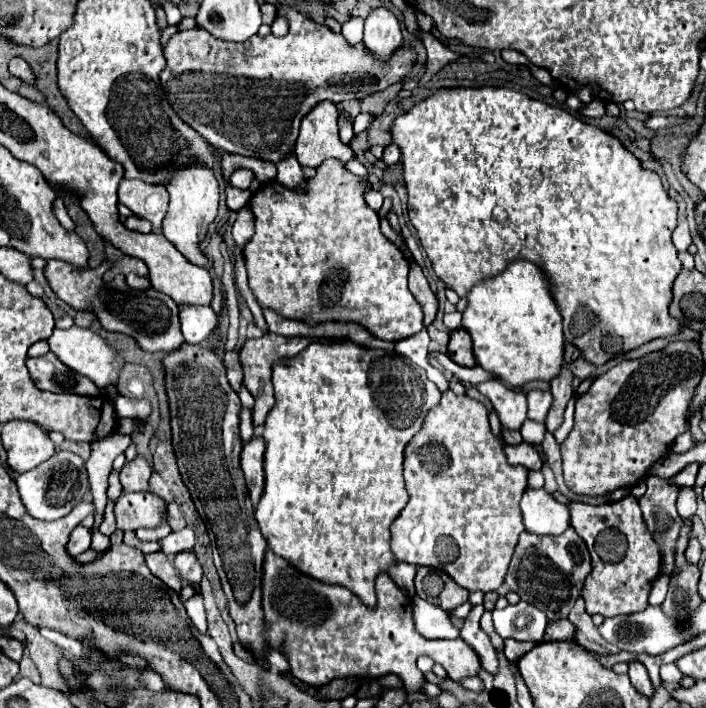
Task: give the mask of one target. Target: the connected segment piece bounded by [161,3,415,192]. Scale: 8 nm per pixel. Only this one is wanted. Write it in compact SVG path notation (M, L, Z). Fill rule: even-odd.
M270 3L261 5L263 23L271 26L277 12L283 12L289 20L289 32L283 38L273 36L251 36L243 44L231 44L207 34L203 28L179 30L175 32L164 49L167 60L165 70L161 72L161 84L167 90L169 104L179 112L179 116L191 124L205 140L209 140L215 148L225 150L229 154L253 156L277 166L277 182L283 186L303 192L303 184L307 182L303 176L303 166L295 158L295 142L299 136L301 120L311 112L319 102L343 102L343 100L361 100L375 92L381 92L397 82L411 70L415 52L411 48L399 48L395 56L387 64L379 64L379 60L371 60L363 46L349 46L341 34L333 34L327 26L321 26L303 14L279 4L277 9Z

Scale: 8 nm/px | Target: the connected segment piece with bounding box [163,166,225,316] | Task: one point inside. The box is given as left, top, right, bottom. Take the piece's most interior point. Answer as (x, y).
(194, 192)

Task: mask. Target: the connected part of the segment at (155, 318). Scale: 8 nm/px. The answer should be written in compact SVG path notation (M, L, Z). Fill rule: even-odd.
M49 260L45 266L45 276L53 292L63 302L73 306L75 310L93 312L105 330L121 332L135 338L145 352L171 352L179 348L185 342L179 324L179 306L169 296L165 296L163 292L155 292L153 288L129 288L125 276L117 276L109 284L103 282L103 272L107 268L111 268L111 262L107 260L97 268L79 268L63 260Z

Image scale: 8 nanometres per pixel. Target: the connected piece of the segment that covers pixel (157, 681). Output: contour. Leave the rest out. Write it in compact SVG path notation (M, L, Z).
M144 670L141 672L141 678L145 684L149 686L147 687L148 689L151 689L154 692L164 691L164 682L157 673L151 670L149 670L149 672L147 670Z

